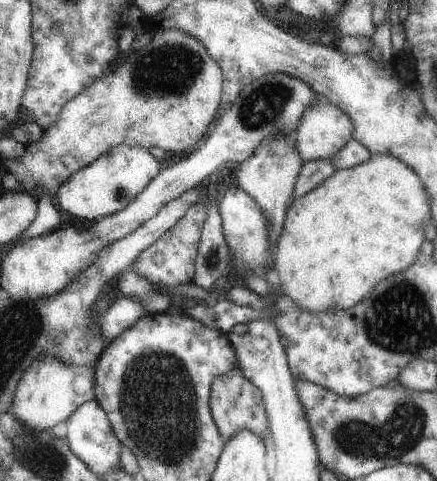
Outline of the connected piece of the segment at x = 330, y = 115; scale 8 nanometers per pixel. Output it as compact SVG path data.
M323 99L305 108L297 124L294 145L301 159L304 161L312 159L330 158L336 154L351 138L355 126L353 120L339 106L334 106Z

